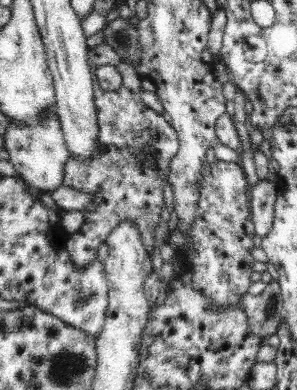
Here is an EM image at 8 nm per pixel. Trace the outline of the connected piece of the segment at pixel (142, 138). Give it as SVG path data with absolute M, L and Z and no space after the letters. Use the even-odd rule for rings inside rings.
M101 43L92 47L87 52L88 66L92 73L92 89L94 90L94 109L96 109L96 121L98 134L96 148L92 152L92 158L81 158L70 156L64 164L62 186L73 188L76 192L87 194L91 199L84 208L81 208L84 215L84 224L80 230L70 236L65 236L65 247L76 267L87 265L94 257L98 246L104 243L108 236L122 223L128 222L134 225L138 231L144 250L148 256L152 256L156 250L156 228L160 224L162 208L164 208L164 186L170 174L172 160L179 152L179 138L175 129L154 110L151 110L141 98L141 77L136 75L136 70L129 63L124 62L107 44ZM105 64L112 64L121 72L123 85L114 92L107 92L99 86L95 76L96 70Z

